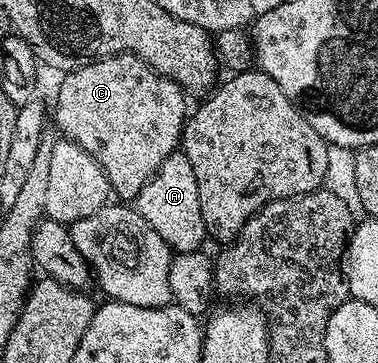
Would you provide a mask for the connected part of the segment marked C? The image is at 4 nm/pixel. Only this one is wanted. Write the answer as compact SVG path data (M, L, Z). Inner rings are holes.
M115 53L112 57L100 57L98 61L87 63L78 69L70 69L64 74L65 77L61 81L61 86L57 89L57 125L62 129L64 136L68 140L74 141L79 147L83 147L85 151L90 153L99 164L101 170L105 173L105 177L109 181L110 190L114 194L117 193L122 202L132 202L139 195L141 188L146 185L151 178L159 171L159 167L163 163L163 159L167 159L167 155L178 152L179 146L183 141L185 132L185 123L187 120L187 109L185 113L186 94L181 86L175 84L171 79L164 77L162 73L157 73L143 59L139 59L134 53Z

